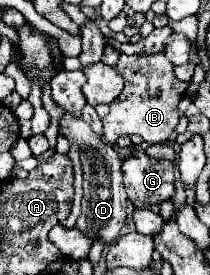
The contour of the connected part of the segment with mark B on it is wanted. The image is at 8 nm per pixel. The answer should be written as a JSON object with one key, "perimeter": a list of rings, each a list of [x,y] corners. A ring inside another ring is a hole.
{"perimeter":[[[158,52],[154,56],[126,56],[122,54],[116,70],[124,78],[124,90],[120,96],[110,104],[110,112],[106,118],[102,118],[104,134],[108,144],[116,144],[120,136],[142,136],[148,144],[160,144],[166,142],[168,136],[176,130],[180,122],[178,104],[184,98],[184,92],[188,88],[188,82],[182,82],[174,76],[174,66],[170,60],[166,60],[164,52]]]}

